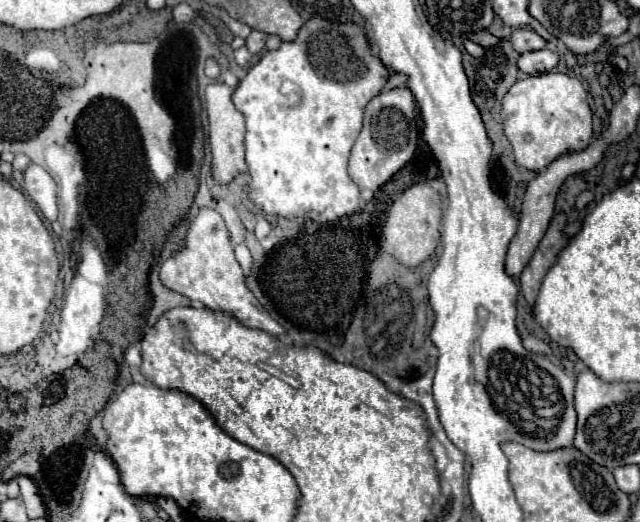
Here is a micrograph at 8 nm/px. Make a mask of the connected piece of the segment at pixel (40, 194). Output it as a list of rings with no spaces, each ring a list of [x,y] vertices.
[[[30,164],[24,172],[24,190],[30,194],[30,198],[36,202],[36,206],[42,210],[42,214],[56,222],[58,218],[58,202],[56,202],[56,182],[54,178],[38,164]]]

